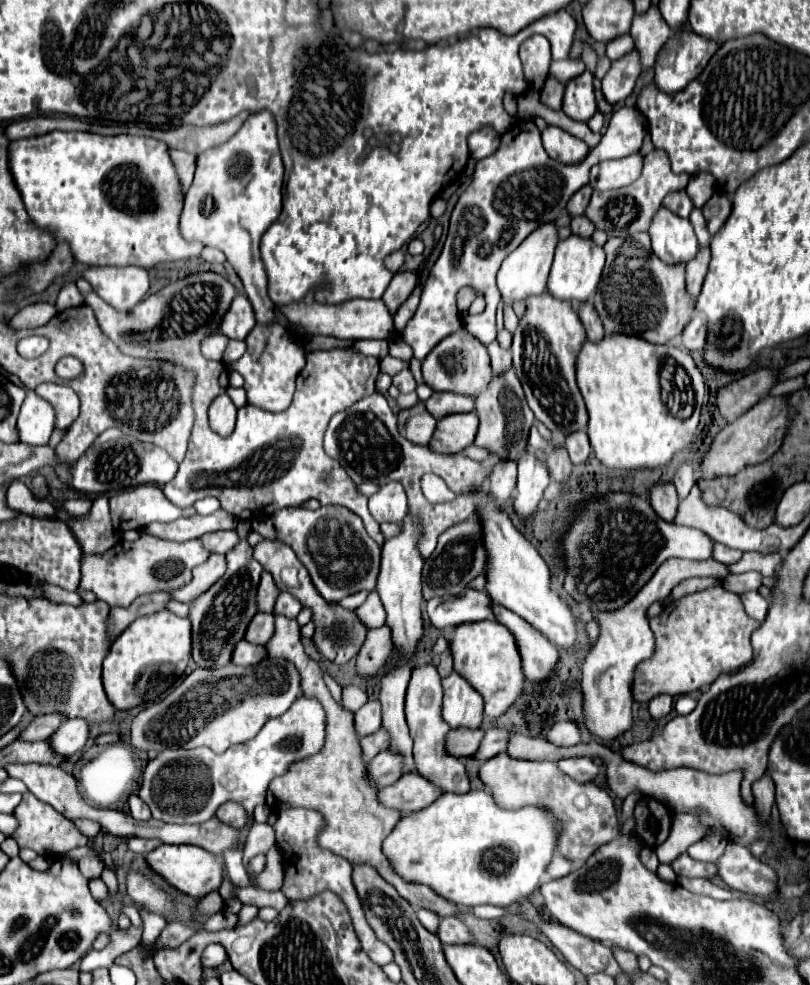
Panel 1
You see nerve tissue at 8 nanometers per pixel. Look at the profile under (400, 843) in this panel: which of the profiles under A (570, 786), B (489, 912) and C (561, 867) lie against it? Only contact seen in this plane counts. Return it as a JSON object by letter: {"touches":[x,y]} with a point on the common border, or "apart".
{"A":{"touches":[525,806]},"B":{"touches":[488,904]},"C":{"touches":[547,865]}}

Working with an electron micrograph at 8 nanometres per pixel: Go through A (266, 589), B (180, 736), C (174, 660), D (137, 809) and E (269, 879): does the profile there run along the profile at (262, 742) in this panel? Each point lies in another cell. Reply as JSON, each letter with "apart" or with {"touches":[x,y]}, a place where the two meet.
{"A":"apart","B":{"touches":[236,743]},"C":"apart","D":{"touches":[146,804]},"E":"apart"}

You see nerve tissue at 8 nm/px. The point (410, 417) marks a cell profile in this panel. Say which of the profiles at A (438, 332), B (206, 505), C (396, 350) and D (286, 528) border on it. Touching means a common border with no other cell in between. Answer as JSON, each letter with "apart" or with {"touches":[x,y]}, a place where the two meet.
{"A":"apart","B":"apart","C":"apart","D":"apart"}

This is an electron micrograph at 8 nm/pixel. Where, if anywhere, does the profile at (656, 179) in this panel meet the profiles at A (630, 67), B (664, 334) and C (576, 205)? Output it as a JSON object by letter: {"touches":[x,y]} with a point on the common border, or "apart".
{"A":"apart","B":{"touches":[628,235]},"C":{"touches":[588,201]}}

